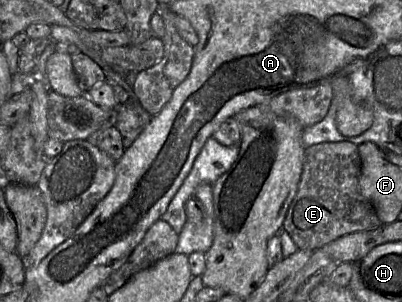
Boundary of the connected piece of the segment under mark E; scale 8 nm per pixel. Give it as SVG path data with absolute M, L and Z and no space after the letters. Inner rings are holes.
M323 142L305 148L298 190L282 227L298 249L315 251L347 234L374 230L383 225L372 203L360 193L360 172L361 161L356 144Z

